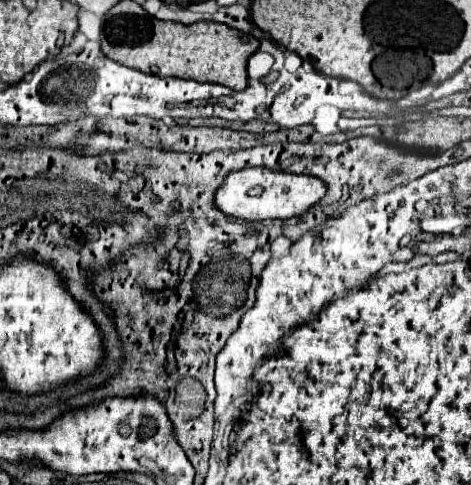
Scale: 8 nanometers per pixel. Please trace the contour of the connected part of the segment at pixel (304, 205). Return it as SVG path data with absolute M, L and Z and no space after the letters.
M248 167L230 173L222 187L216 191L214 203L220 211L234 219L260 221L260 219L290 219L306 213L314 203L322 201L326 195L326 183L310 175L290 175L282 171L270 171L262 167Z

